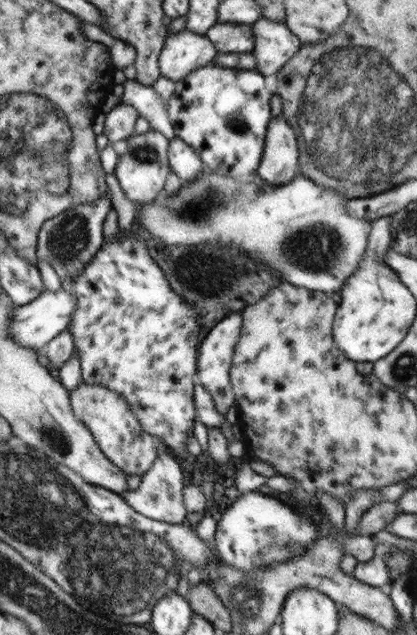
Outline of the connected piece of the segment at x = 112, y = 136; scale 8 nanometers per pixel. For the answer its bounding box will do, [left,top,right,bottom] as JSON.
[104,102,138,144]

